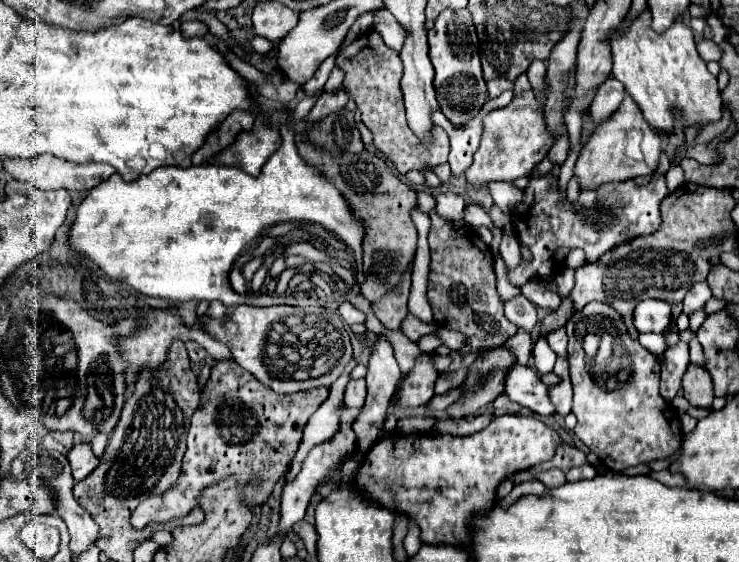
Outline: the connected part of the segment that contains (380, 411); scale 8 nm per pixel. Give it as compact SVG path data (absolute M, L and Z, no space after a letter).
M380 336L376 340L376 344L374 344L374 350L372 350L372 356L370 356L370 364L368 364L368 374L366 374L368 396L366 396L366 402L364 402L358 418L352 422L352 432L356 434L356 450L358 452L366 452L370 448L370 444L374 444L376 438L378 438L378 434L382 432L384 418L386 418L390 400L392 400L394 392L396 392L396 386L398 386L400 376L402 376L402 372L398 368L396 358L394 358L392 346L388 344L388 340L384 336Z

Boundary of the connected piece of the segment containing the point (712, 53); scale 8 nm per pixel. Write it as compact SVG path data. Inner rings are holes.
M702 40L702 42L698 44L698 52L700 52L700 56L702 56L706 62L710 62L710 60L720 60L720 58L722 58L722 46L716 44L716 42L712 42L712 40Z

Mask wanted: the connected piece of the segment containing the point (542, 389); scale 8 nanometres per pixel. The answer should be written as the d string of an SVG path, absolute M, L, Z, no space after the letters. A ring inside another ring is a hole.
M512 364L504 378L504 392L508 394L510 400L518 402L520 406L536 412L536 414L554 414L554 406L548 400L548 386L540 382L540 376L536 370L522 366L522 364Z

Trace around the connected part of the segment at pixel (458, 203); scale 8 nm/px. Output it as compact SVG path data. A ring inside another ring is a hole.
M452 192L438 194L438 198L436 198L436 212L444 220L458 220L458 218L462 218L462 196L456 196Z

